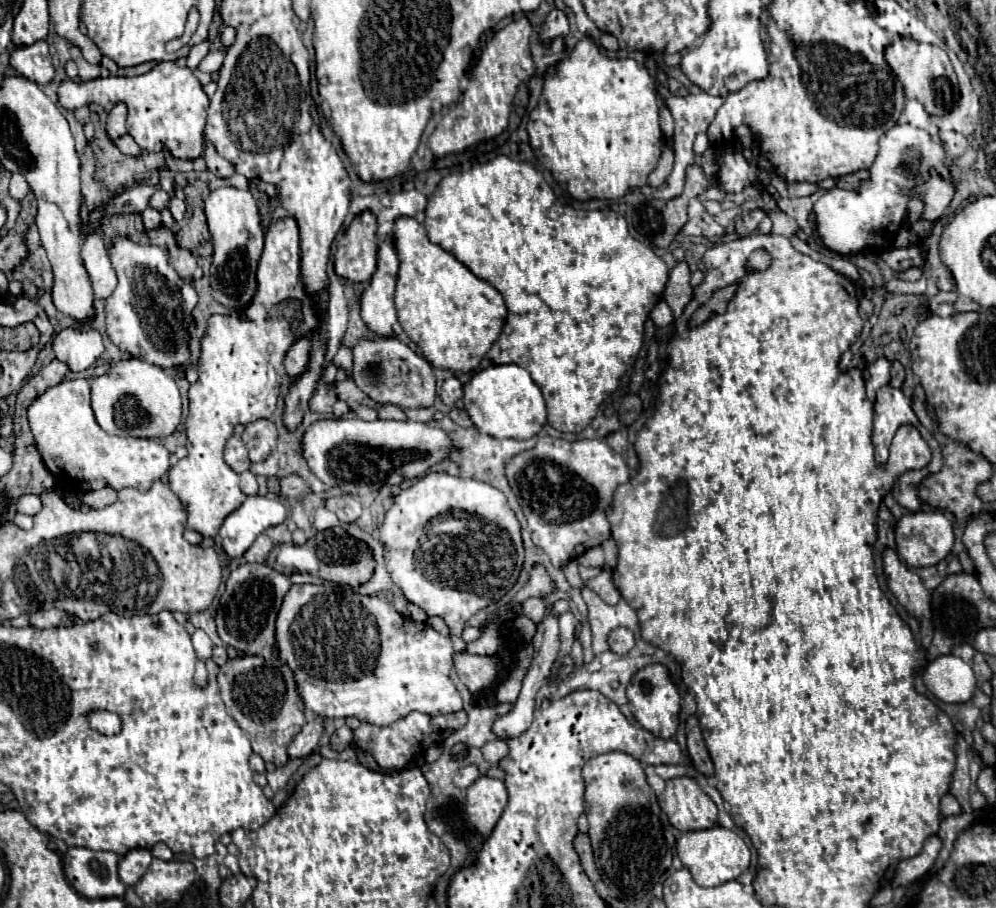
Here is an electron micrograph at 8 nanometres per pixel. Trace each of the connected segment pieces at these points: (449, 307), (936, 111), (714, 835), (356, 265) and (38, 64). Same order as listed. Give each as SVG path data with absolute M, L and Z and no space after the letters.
M399 218L393 222L393 230L389 232L393 246L399 256L399 274L397 274L397 290L395 290L395 308L397 318L405 334L421 348L423 356L435 368L447 368L453 372L471 372L479 366L481 358L487 354L491 344L501 334L501 328L507 318L507 306L499 290L495 290L489 282L477 278L465 264L461 264L453 254L445 252L441 246L433 244L427 238L425 226L415 218Z
M901 38L899 42L893 42L885 50L885 60L895 72L897 80L903 84L905 98L919 100L931 116L945 116L955 108L955 102L959 98L957 76L953 72L951 60L945 50L933 44L919 44L919 42Z
M723 826L685 832L677 840L677 856L681 858L683 866L691 872L693 880L699 886L725 884L729 880L735 880L739 874L743 874L749 868L749 848L747 848L747 844L743 842L741 836L737 836L733 830L727 830Z
M365 210L343 232L335 252L335 274L351 280L365 282L377 268L377 220Z
M45 40L33 42L31 46L13 46L9 52L9 66L19 76L31 78L37 84L51 82L55 74Z

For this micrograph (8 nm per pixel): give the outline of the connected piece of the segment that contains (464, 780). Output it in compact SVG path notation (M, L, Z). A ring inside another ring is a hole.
M465 766L465 768L457 770L457 774L453 776L453 784L455 784L457 788L467 788L467 786L471 786L477 778L479 778L477 766Z

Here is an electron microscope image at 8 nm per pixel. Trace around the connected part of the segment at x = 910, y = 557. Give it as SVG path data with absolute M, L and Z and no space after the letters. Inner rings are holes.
M913 512L903 516L895 524L895 542L897 542L897 554L909 568L921 568L921 566L935 566L941 562L953 546L953 526L945 518L943 512Z

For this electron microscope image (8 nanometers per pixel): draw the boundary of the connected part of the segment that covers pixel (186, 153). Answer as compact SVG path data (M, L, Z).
M159 62L147 74L133 78L107 76L89 82L65 80L57 88L57 96L65 110L77 110L95 102L109 112L115 104L125 102L129 108L129 134L141 148L149 152L169 150L175 158L197 158L203 154L209 98L193 72L189 68L179 68L175 62Z

